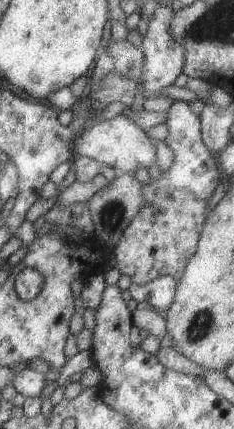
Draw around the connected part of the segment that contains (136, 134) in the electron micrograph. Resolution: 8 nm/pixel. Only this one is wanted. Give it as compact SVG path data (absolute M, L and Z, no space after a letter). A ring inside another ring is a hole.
M128 113L117 115L112 119L102 119L78 134L74 145L76 157L88 156L98 160L102 165L111 166L113 169L120 168L127 173L133 174L138 167L144 167L146 171L152 165L156 167L156 149L150 141L147 130L139 127Z

